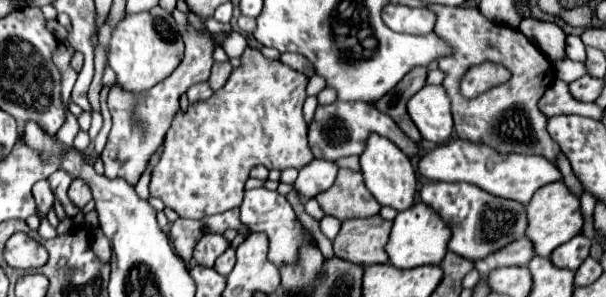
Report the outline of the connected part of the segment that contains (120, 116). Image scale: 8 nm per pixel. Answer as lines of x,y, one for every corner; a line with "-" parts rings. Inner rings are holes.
192,27
182,34
182,39
186,43
186,53
182,63
176,67
176,71
160,81
160,85
154,85
148,93
140,93
138,101
136,97
128,97
128,93
120,93
120,87
112,87
108,95
108,109
112,113
112,129
108,135
108,143
102,151
102,161
104,161
104,175
106,177
122,177
128,183
136,185
140,175
146,171
150,155
160,147
164,133
168,131
172,113
176,113
178,99
186,89
194,83
206,81
210,75
210,67
214,63
212,59
212,41
210,33
198,35

